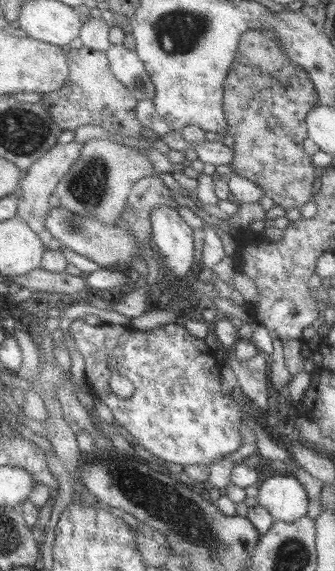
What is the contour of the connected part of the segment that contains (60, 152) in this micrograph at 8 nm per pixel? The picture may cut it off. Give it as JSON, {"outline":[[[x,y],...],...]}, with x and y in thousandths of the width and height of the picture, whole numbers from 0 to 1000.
{"outline":[[[218,247],[197,252],[173,250],[78,299],[78,306],[63,317],[66,340],[54,342],[60,352],[48,380],[72,384],[90,394],[90,399],[119,412],[140,438],[176,438],[182,429],[182,424],[155,413],[137,394],[140,378],[155,364],[149,363],[149,343],[161,340],[182,313],[233,284],[233,278],[245,273],[245,264],[248,250]]]}

